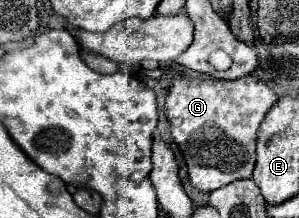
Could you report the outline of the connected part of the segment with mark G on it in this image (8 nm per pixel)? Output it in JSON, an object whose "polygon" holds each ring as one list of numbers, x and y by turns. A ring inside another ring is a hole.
{"polygon":[[186,75,172,79,164,111,172,139,184,155,194,189,210,193,236,179,252,177,256,161,256,133,276,101,276,93,256,75,246,75,234,81]]}

